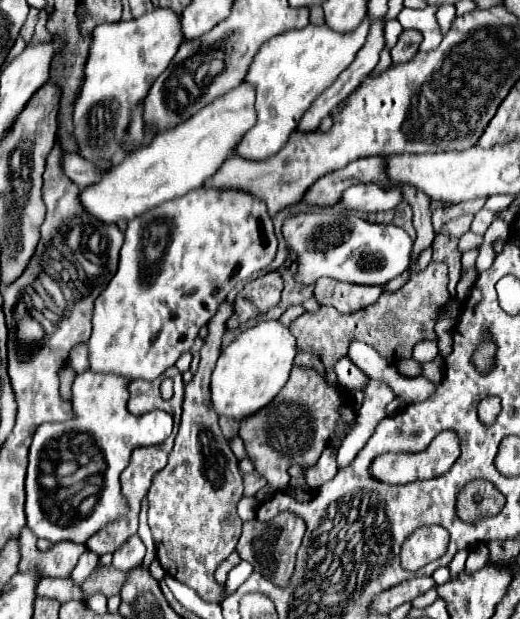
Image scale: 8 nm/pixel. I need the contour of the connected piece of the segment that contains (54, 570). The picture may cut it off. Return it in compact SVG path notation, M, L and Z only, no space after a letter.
M25 526L19 536L21 562L19 570L37 568L41 576L49 578L69 578L79 556L85 552L85 546L73 542L53 544L47 552L37 552L38 538Z

